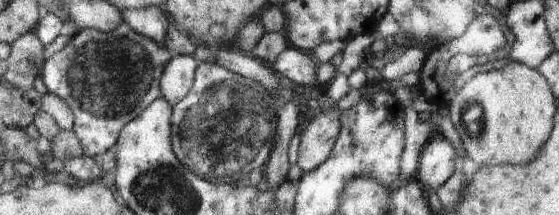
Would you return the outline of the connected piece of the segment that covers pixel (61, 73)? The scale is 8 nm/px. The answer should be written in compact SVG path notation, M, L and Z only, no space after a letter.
M124 22L111 32L96 28L80 31L62 51L47 59L43 77L48 91L65 99L74 110L74 131L80 136L86 155L96 157L116 147L124 128L163 96L163 75L173 57L168 46L138 33L128 22Z

